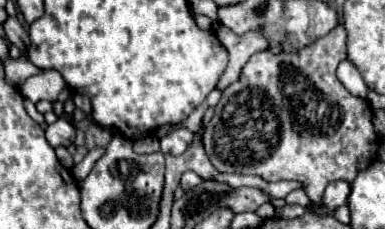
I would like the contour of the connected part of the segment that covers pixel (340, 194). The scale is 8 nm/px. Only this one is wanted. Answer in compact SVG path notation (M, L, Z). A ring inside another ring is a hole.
M333 181L327 185L325 189L325 197L321 205L313 205L311 209L317 209L321 213L331 213L335 207L341 207L347 203L349 199L349 191L351 191L351 183L349 181Z

